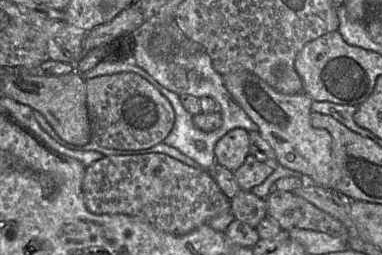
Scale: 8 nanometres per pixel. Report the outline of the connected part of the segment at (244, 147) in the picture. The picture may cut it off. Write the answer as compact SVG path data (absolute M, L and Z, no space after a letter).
M235 128L226 133L214 148L216 163L234 172L250 154L249 132Z

